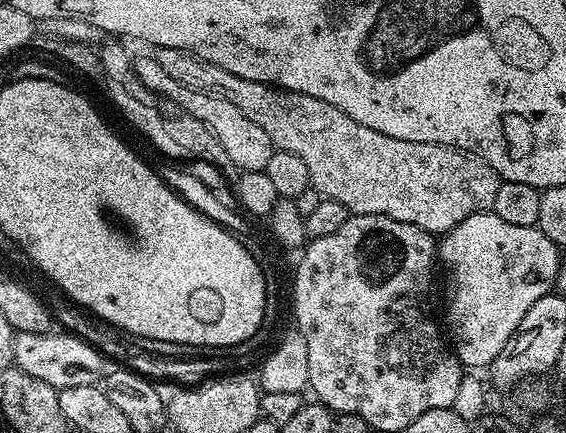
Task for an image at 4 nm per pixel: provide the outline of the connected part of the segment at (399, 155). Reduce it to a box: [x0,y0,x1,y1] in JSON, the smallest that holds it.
[153,47,501,235]

